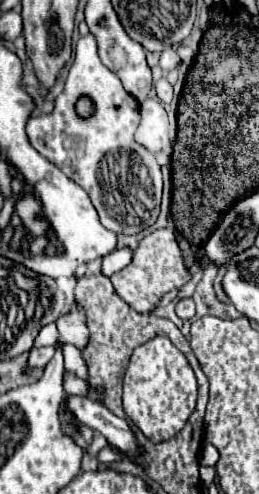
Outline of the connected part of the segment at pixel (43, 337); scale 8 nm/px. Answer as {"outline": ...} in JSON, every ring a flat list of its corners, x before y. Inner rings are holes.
{"outline":[[47,324,47,326,43,326,41,330,39,330,39,334,37,334,37,338,35,338,35,348,39,348,39,346,55,346,57,344,57,326,55,324]]}

